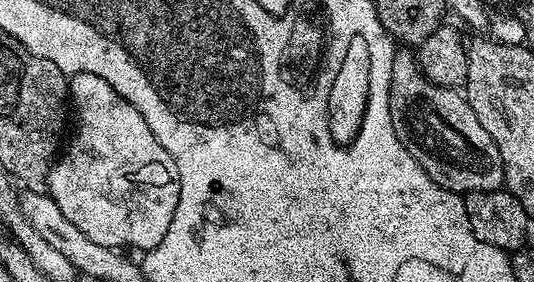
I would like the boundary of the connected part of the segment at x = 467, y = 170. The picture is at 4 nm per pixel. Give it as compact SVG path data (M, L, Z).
M408 47L397 48L392 55L390 115L402 147L443 189L467 195L494 191L504 185L502 155L498 155L494 139L474 115L467 96L426 79L417 54Z

